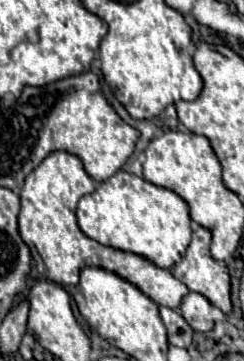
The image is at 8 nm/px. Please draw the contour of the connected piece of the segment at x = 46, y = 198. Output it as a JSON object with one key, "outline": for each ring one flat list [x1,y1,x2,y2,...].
{"outline":[[55,151,47,155,43,163,25,179,25,185,21,189,19,233,29,247,39,273,63,287,73,287,79,283,83,267,101,267,117,273,121,279,139,287,157,305,177,309,181,297,189,289,181,281,177,281,167,269,159,269,139,255,99,245,79,229,75,217,77,203,83,195,89,195,91,191,95,191,93,179,85,173,81,161,65,151]]}

